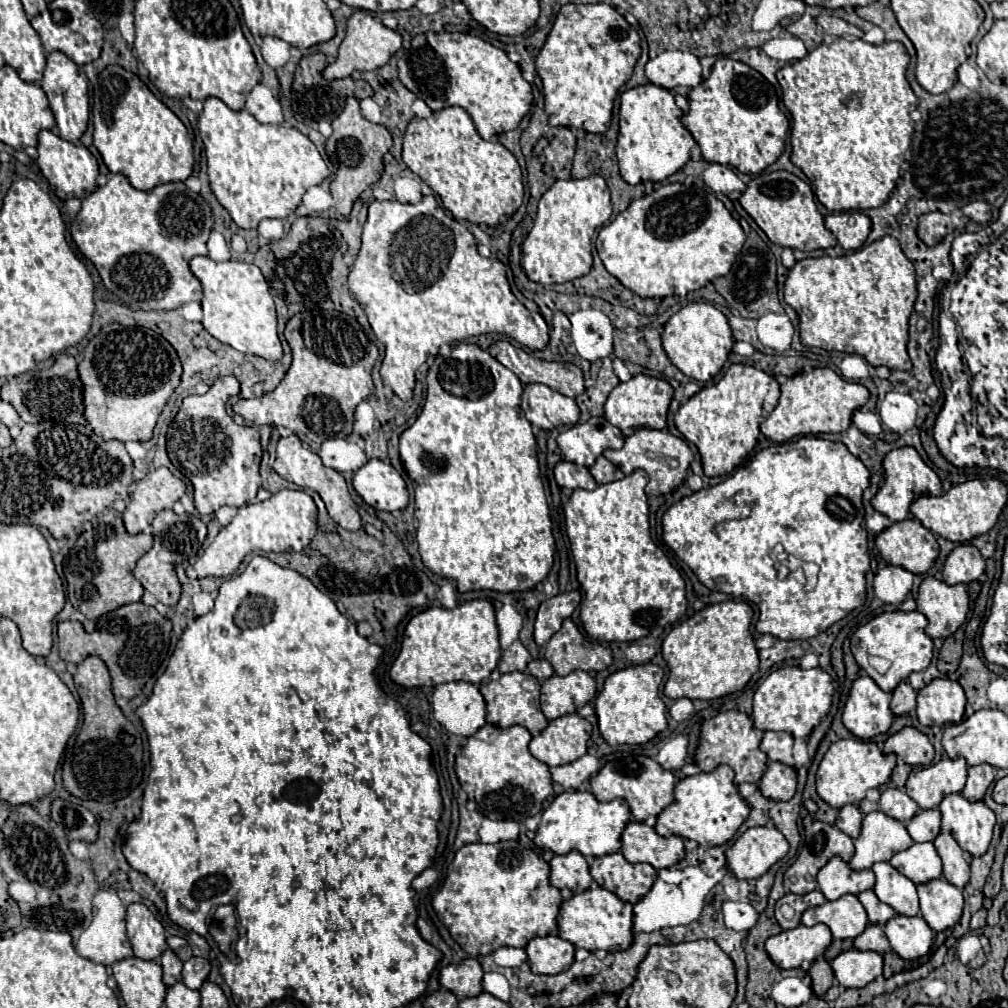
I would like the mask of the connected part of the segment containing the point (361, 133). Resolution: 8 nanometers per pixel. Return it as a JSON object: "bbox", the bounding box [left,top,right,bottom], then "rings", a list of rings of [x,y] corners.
{"bbox":[327,97,391,215],"rings":[[[349,97],[345,101],[343,113],[333,121],[333,135],[327,141],[329,161],[335,165],[335,179],[331,183],[331,195],[335,199],[335,209],[341,215],[349,215],[353,203],[359,195],[379,181],[383,173],[383,155],[391,147],[391,133],[383,125],[375,125],[361,115],[359,101]]]}

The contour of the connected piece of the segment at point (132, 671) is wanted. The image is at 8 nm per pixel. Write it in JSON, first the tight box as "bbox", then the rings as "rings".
{"bbox":[59,601,171,699],"rings":[[[137,601],[103,615],[93,633],[87,633],[79,621],[59,623],[59,653],[63,661],[77,665],[89,655],[101,657],[111,673],[113,695],[133,699],[157,673],[161,661],[165,661],[171,645],[171,627],[171,621],[161,617],[155,607],[147,607]]]}

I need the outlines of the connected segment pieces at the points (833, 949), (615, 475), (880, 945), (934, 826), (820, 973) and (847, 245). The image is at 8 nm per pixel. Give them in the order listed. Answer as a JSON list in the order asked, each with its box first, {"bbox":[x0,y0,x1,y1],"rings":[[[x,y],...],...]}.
[{"bbox":[825,939,853,961],"rings":[[[835,939],[835,941],[829,945],[829,949],[825,951],[825,959],[827,959],[827,961],[833,961],[841,951],[849,951],[849,949],[853,949],[853,941],[851,941],[851,939],[845,939],[845,941]]]},{"bbox":[591,455,625,485],"rings":[[[603,455],[595,461],[595,465],[591,467],[591,475],[595,477],[595,481],[601,485],[601,483],[611,483],[611,481],[617,481],[617,479],[623,479],[625,475],[611,463],[607,461]]]},{"bbox":[855,925,891,955],"rings":[[[867,925],[867,929],[855,939],[855,949],[859,951],[877,951],[879,955],[891,953],[891,945],[885,939],[885,931],[881,925]]]},{"bbox":[905,809,941,843],"rings":[[[937,809],[919,811],[909,823],[905,823],[905,827],[915,843],[933,841],[941,831],[941,813]]]},{"bbox":[807,957,833,997],"rings":[[[821,957],[821,959],[817,959],[817,961],[811,965],[811,969],[809,969],[807,973],[809,973],[811,981],[813,981],[813,983],[811,983],[813,993],[815,993],[817,997],[823,997],[823,995],[829,991],[831,983],[833,983],[831,965]]]},{"bbox":[825,211,871,251],"rings":[[[843,211],[825,217],[825,227],[837,237],[839,245],[847,251],[859,249],[871,233],[871,219],[857,211]]]}]

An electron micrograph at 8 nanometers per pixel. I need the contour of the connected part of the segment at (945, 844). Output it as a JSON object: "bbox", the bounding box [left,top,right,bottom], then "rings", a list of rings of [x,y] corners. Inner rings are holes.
{"bbox":[933,833,969,889],"rings":[[[941,833],[933,845],[943,861],[943,879],[957,889],[965,889],[969,883],[969,857],[949,833]]]}

